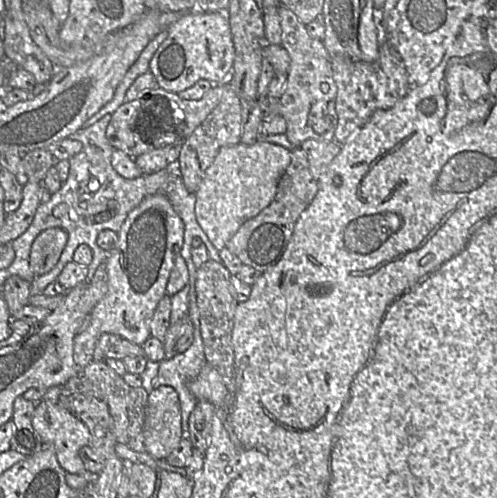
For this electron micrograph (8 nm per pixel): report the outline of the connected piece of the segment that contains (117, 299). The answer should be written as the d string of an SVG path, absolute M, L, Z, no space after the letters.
M154 194L144 198L127 216L118 231L118 241L115 247L107 253L107 289L93 308L82 329L74 338L73 358L81 369L93 361L93 353L97 340L103 333L115 334L134 344L142 345L150 334L150 322L158 302L166 295L166 286L174 266L176 255L184 244L184 223L168 197L164 194Z

